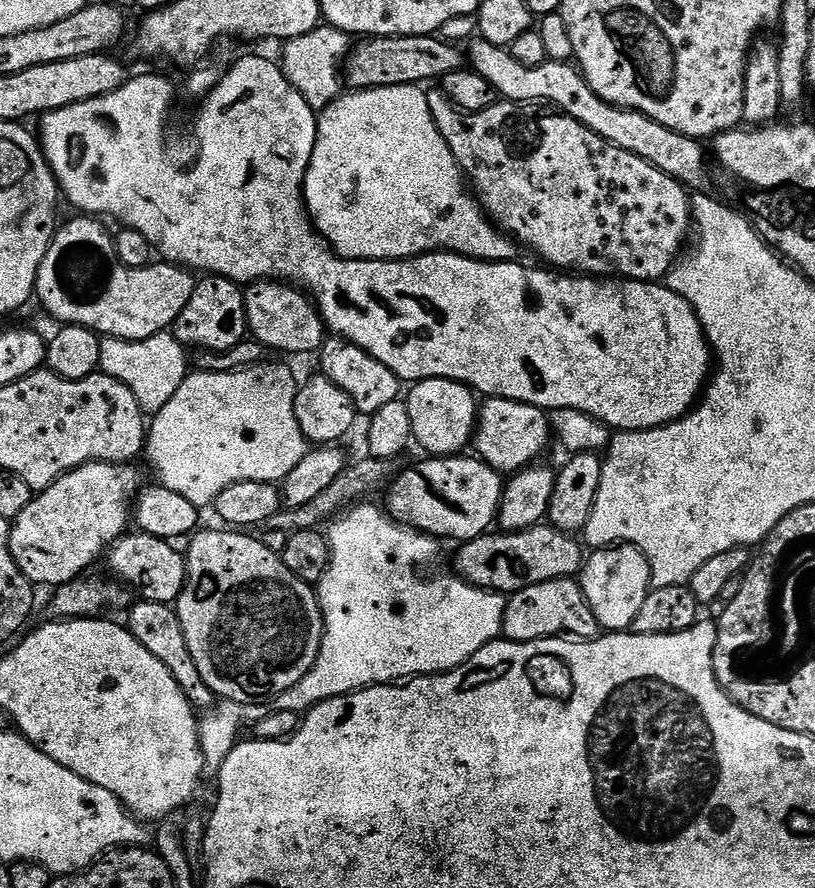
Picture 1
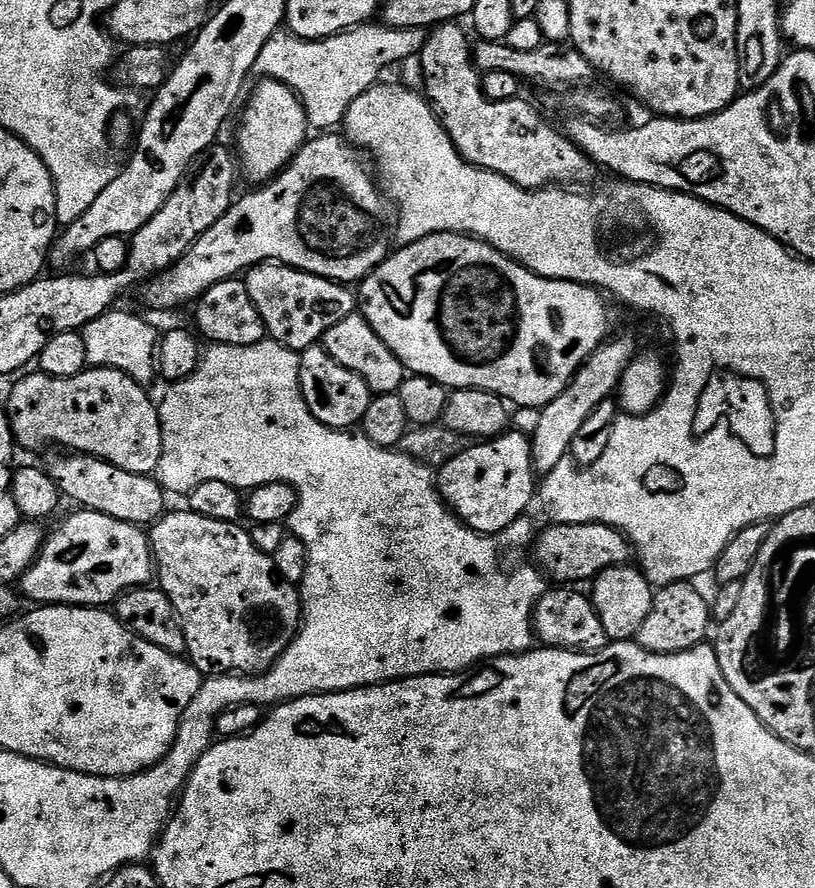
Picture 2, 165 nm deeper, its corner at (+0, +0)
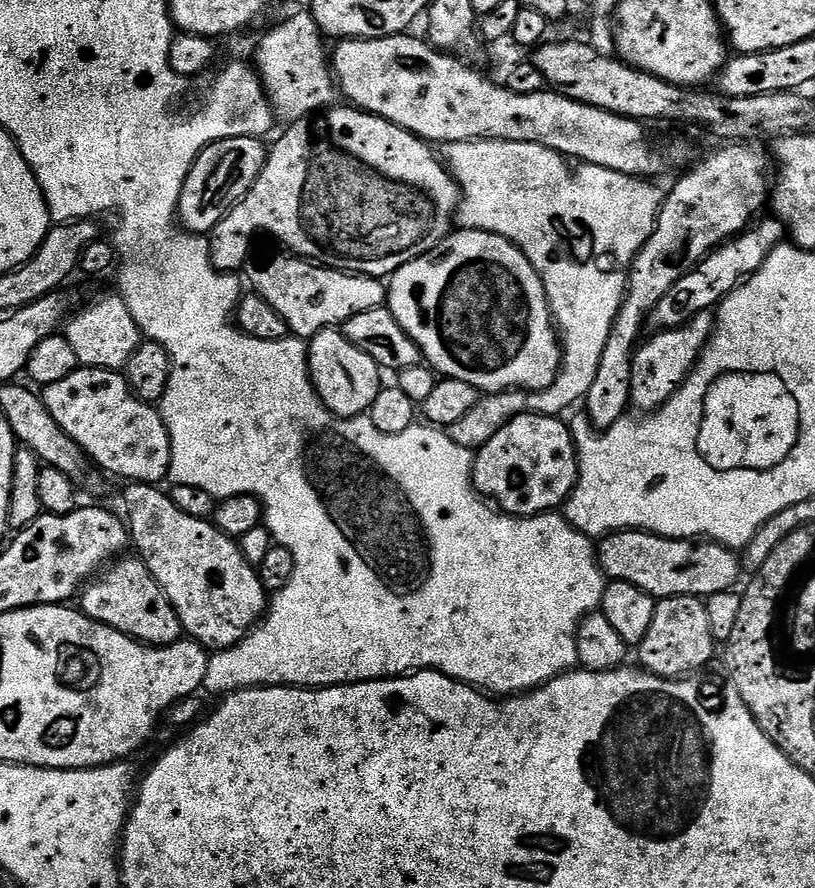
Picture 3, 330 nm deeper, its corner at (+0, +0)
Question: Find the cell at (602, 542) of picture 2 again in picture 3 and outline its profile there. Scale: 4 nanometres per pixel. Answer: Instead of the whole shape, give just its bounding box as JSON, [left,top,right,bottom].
[595,530,742,600]

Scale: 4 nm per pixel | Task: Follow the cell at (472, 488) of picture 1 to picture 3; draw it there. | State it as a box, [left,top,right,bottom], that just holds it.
[472,411,578,518]

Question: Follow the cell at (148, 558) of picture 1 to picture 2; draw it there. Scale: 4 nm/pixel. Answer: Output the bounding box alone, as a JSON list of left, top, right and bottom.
[18,510,154,608]

